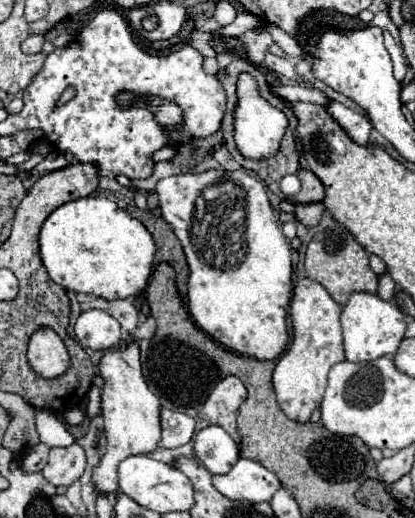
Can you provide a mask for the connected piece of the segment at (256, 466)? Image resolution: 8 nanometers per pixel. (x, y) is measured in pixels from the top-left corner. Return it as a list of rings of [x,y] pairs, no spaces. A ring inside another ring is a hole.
[[[240,458],[228,474],[212,476],[212,484],[226,498],[246,502],[270,502],[280,488],[274,472],[266,470],[260,462],[246,458]]]

